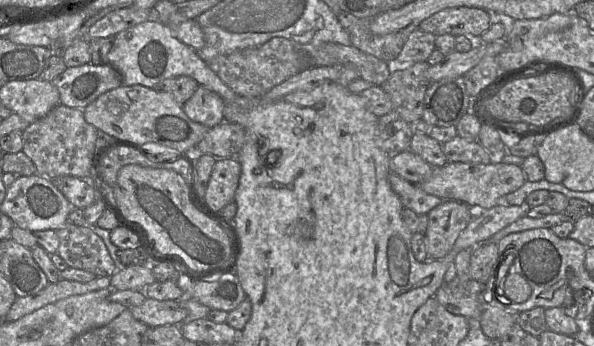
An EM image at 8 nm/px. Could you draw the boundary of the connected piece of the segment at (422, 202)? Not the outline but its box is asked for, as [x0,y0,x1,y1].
[388,172,443,215]

